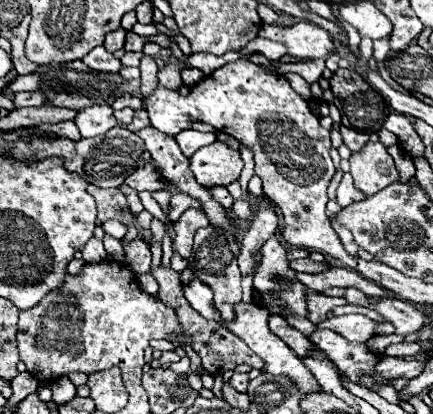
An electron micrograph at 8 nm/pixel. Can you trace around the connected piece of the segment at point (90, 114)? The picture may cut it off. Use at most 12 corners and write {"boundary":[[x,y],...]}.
{"boundary":[[110,105],[80,109],[74,123],[82,137],[96,137],[116,127]]}

